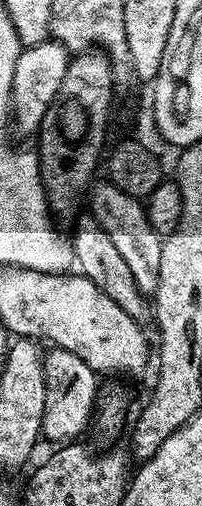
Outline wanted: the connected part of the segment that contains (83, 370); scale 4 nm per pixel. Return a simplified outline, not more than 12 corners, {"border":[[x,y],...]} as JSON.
{"border":[[44,352],[42,436],[73,441],[94,418],[98,372]]}

